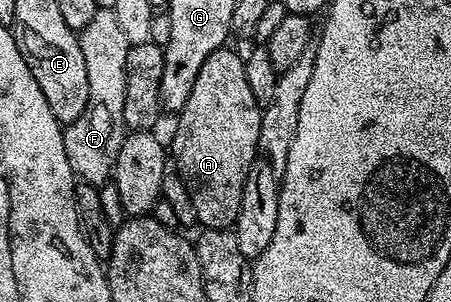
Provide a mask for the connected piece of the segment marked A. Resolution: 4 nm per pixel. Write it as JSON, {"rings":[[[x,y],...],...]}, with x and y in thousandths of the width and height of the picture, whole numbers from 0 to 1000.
{"rings":[[[499,149],[466,175],[457,202],[448,202],[448,228],[439,228],[439,255],[430,255],[430,295],[421,295],[421,321],[412,321],[412,348],[395,374],[399,394],[390,407],[390,437],[381,447],[377,513],[390,523],[388,563],[399,596],[421,639],[421,666],[430,679],[435,738],[446,755],[492,765],[521,742],[537,679],[537,626],[545,599],[545,573],[554,546],[572,520],[576,480],[576,374],[579,344],[568,338],[563,308],[554,308],[554,278],[545,268],[541,182],[512,169]]]}

